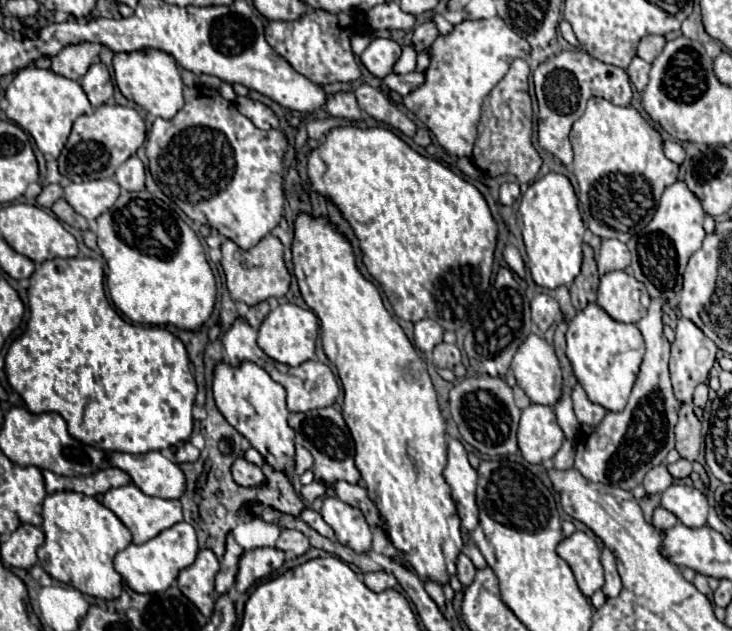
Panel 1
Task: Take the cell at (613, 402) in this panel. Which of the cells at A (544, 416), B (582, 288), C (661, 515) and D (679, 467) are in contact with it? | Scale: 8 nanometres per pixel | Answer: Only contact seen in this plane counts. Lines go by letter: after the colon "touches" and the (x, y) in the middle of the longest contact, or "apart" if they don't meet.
A: apart
B: touches (585, 305)
C: apart
D: apart

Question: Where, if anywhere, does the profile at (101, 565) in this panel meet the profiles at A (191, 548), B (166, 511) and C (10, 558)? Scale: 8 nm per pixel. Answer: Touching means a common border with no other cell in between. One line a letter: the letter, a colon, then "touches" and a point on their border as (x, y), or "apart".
A: touches (114, 566)
B: touches (118, 519)
C: touches (41, 545)

